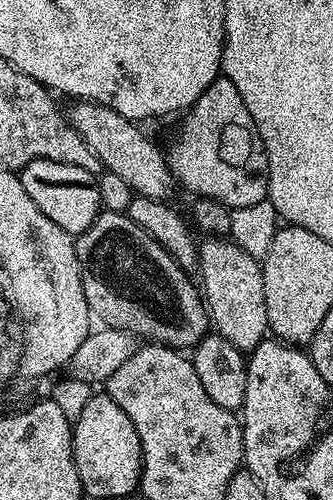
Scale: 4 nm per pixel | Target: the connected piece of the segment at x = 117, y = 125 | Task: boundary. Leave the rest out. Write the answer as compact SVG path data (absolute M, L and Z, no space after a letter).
M76 101L72 110L67 110L68 122L82 135L84 142L98 155L98 159L104 164L105 170L120 176L133 194L155 201L168 201L171 198L172 188L177 188L178 182L172 176L172 169L168 166L165 150L159 149L137 122L118 115L105 105L99 105L93 101Z

